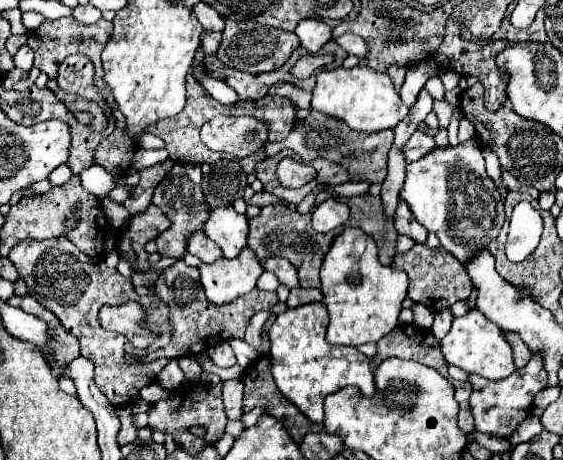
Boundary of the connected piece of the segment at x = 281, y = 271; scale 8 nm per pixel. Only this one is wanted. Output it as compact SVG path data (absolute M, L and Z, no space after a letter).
M267 258L261 260L263 268L273 272L281 284L285 284L287 288L297 288L299 286L299 278L297 278L297 270L293 268L293 264L285 258Z

